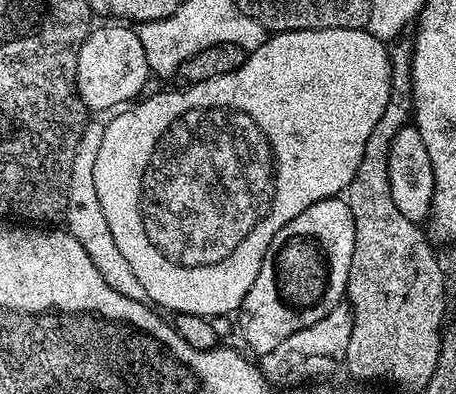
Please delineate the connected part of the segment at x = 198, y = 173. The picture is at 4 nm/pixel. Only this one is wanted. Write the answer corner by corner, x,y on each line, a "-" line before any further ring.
300,28
294,32
272,33
259,47
252,49
243,66
231,74
219,74
207,82
177,90
181,92
146,95
132,106
118,111
114,115
118,116
103,128
103,143
99,145
99,158
95,158
95,194
99,194
103,218
107,218
107,226
111,226
119,254
127,258
135,278
139,278
139,286
147,290
149,300
158,309
170,308
173,314
225,318
230,315
228,312
236,313
243,298
247,298
247,290
251,290
251,282
255,282
255,274
259,274
263,266
263,258
275,234
279,234
291,218
299,218
307,206
340,197
348,189
359,170
359,162
363,162
363,146
367,146
375,122
379,122
383,110
387,110
390,90
391,66
386,41
375,38
365,28

